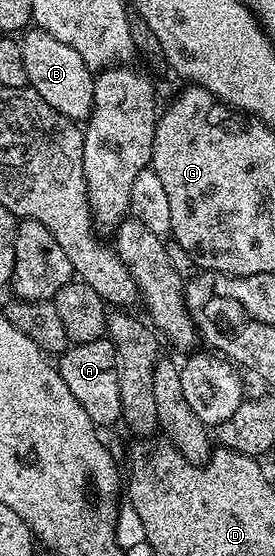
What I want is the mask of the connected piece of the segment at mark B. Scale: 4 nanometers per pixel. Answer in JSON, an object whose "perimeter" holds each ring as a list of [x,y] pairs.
{"perimeter":[[[42,30],[28,31],[27,37],[22,37],[23,45],[23,76],[26,83],[41,94],[45,102],[53,106],[53,109],[67,115],[71,120],[83,122],[91,115],[93,106],[93,94],[95,93],[95,81],[92,69],[73,50],[73,46],[65,46],[65,42],[57,42],[53,34]]]}

